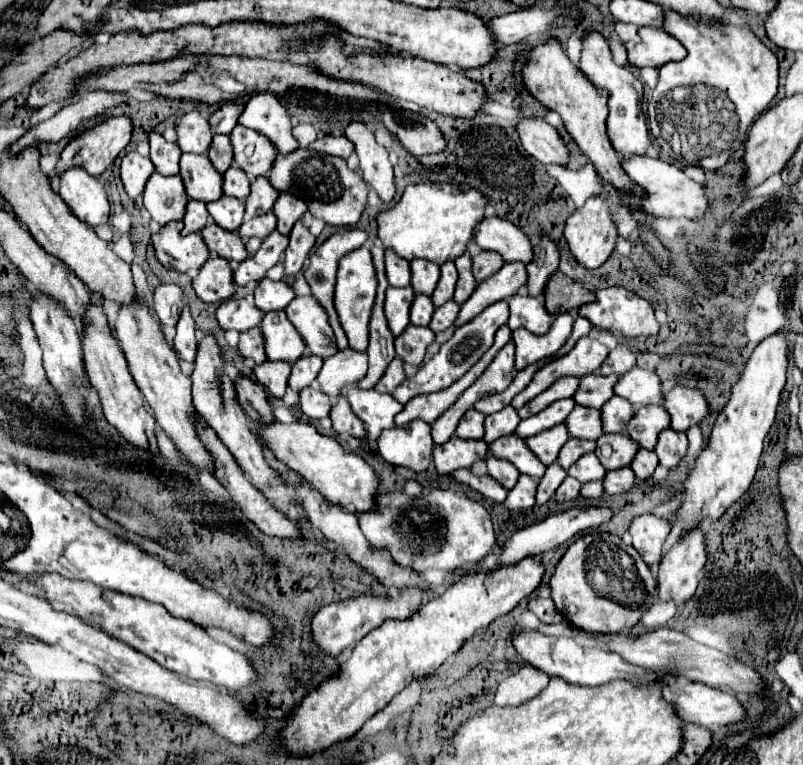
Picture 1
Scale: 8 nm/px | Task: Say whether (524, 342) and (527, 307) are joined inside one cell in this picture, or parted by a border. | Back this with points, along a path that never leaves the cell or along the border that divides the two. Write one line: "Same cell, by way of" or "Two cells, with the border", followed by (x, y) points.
Two cells, with the border (513, 331), (524, 328), (537, 336), (547, 335), (547, 332), (551, 329), (554, 315)

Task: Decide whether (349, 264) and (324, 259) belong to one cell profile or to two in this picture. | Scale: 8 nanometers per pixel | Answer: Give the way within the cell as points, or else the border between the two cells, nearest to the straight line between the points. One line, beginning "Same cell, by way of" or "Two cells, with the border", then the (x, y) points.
Two cells, with the border (349, 344), (342, 323), (340, 323), (339, 315), (334, 307), (336, 275), (339, 260), (347, 252), (352, 252), (365, 244)

